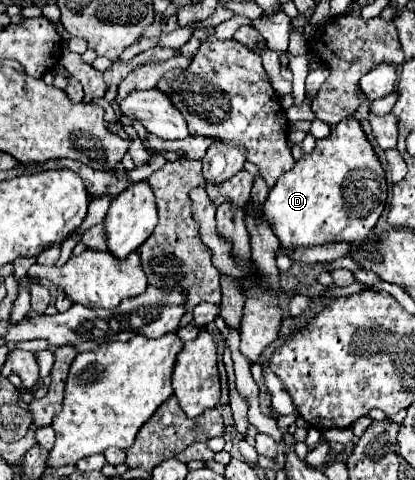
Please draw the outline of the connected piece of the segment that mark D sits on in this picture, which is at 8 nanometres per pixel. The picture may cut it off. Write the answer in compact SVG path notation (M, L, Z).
M350 115L334 125L326 139L316 141L316 149L310 155L298 159L296 165L278 179L264 203L264 219L272 223L282 247L312 247L334 241L362 243L372 237L372 229L384 211L386 195L386 177L380 159L366 139L360 121Z

